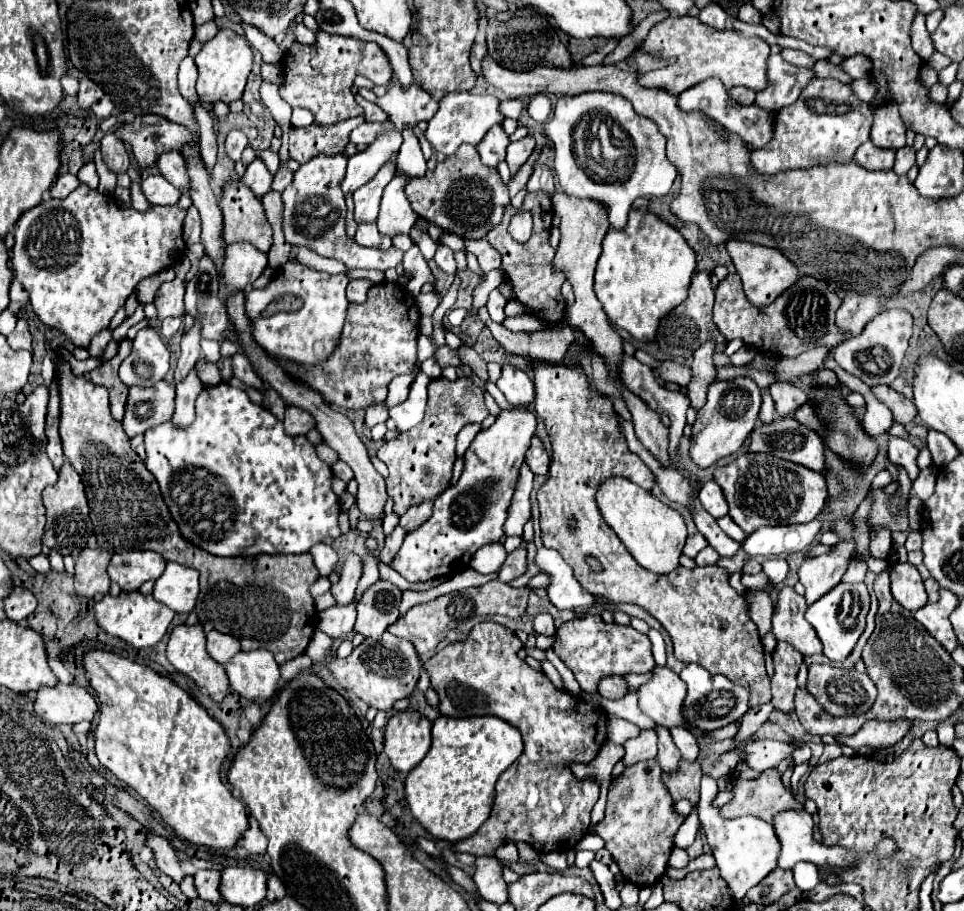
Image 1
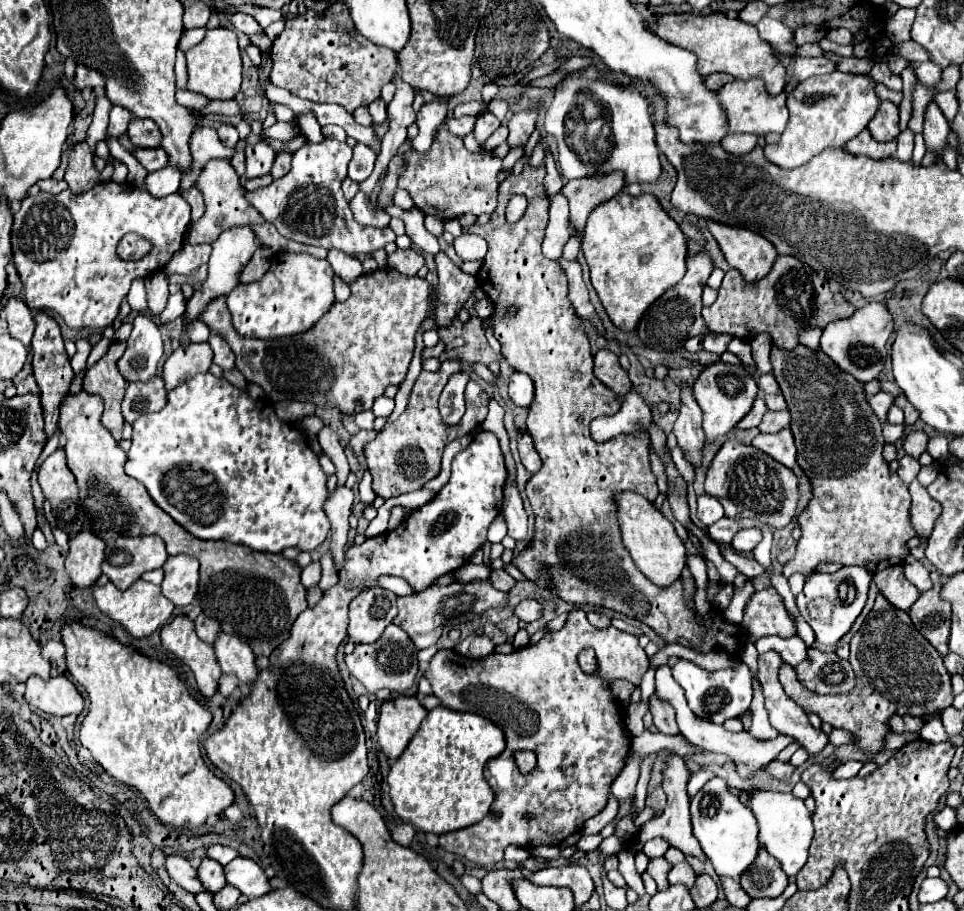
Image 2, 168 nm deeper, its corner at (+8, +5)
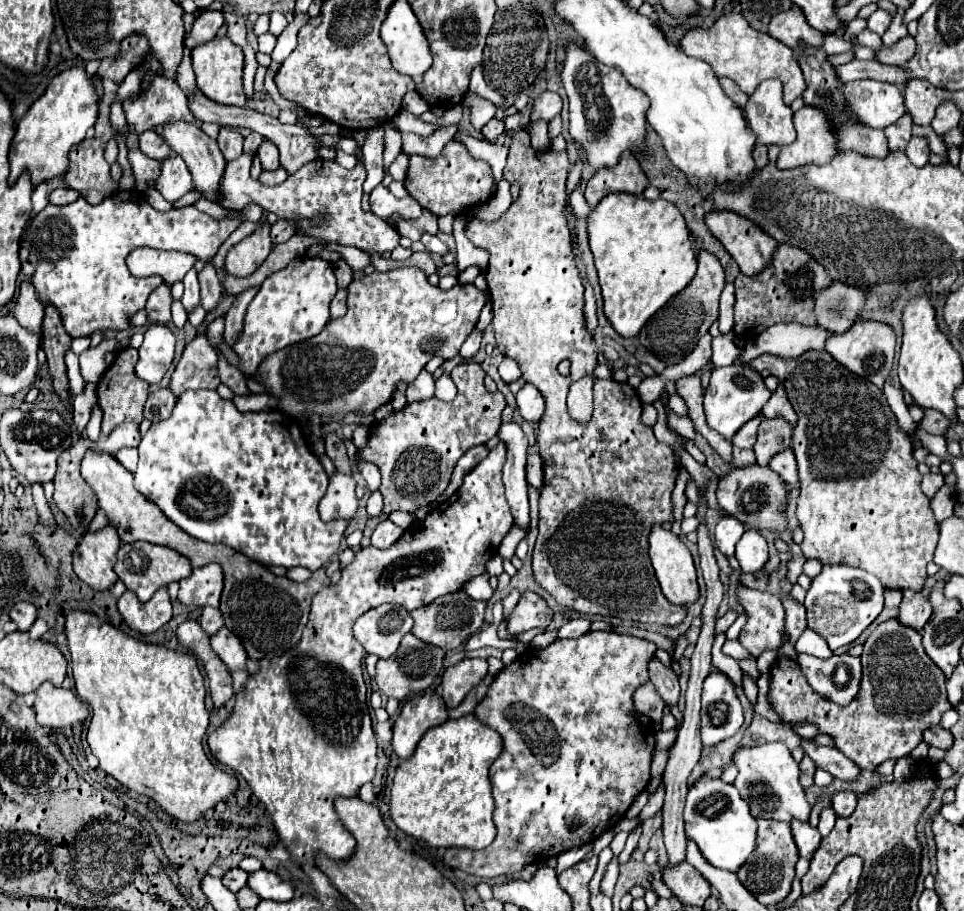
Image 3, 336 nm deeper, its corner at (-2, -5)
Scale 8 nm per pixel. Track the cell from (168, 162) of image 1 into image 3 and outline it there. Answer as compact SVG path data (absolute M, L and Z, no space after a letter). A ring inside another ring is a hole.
M133 150L129 152L129 162L135 174L135 188L145 192L145 186L149 180L157 180L157 176L161 176L161 162L147 158L145 154L141 154L141 150Z

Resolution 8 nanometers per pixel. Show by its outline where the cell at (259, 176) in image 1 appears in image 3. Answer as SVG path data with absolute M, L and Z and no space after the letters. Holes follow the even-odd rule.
M265 140L265 142L259 146L257 156L259 156L259 160L261 160L263 170L273 172L273 170L277 170L277 168L281 166L281 164L279 164L279 150L277 150L277 146L275 146L273 142L269 142L269 140Z

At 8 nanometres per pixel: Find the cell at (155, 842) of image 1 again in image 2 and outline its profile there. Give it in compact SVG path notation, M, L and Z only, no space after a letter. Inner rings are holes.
M167 856L167 862L165 862L165 868L169 872L169 876L179 884L183 886L187 892L191 894L199 894L199 892L207 892L207 888L199 882L197 878L197 870L191 866L191 862L183 856Z

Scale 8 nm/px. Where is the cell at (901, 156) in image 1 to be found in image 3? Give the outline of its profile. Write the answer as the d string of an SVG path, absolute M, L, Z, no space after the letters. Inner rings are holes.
M913 136L905 148L905 154L907 158L915 164L915 166L925 166L927 160L929 160L929 146L923 138L919 136Z

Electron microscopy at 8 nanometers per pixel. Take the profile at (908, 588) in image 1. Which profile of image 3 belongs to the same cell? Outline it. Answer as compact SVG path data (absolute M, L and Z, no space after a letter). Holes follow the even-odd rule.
M901 590L903 600L899 604L899 622L921 630L925 626L925 622L931 616L931 602L921 594L921 592L913 592L913 590Z

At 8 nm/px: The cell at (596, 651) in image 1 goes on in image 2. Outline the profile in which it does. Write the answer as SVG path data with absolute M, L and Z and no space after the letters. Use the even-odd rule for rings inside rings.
M573 610L571 616L569 616L569 620L567 620L567 624L565 624L565 628L561 628L561 630L557 630L557 632L545 634L537 644L531 644L531 646L527 644L525 648L519 648L519 650L515 650L513 654L495 654L495 652L493 652L493 654L485 656L485 662L483 662L483 660L469 660L469 662L467 662L465 656L455 654L453 650L439 650L439 652L431 658L431 666L429 666L429 670L425 672L427 680L429 680L431 686L433 686L433 694L435 694L435 696L443 702L443 706L447 706L449 710L473 712L473 714L485 716L487 720L491 720L495 726L499 726L499 728L503 730L505 740L507 740L507 748L505 748L499 756L491 758L491 760L487 762L487 766L485 766L485 780L489 782L489 786L491 786L493 792L495 792L495 800L493 800L493 806L491 806L491 814L485 816L483 822L479 822L479 824L475 824L475 826L471 826L471 828L467 828L467 830L457 830L457 832L439 836L439 846L445 848L447 852L453 852L453 854L457 854L457 856L461 856L461 858L465 858L465 860L475 862L475 864L479 864L479 866L487 866L487 864L495 864L495 862L503 860L503 852L505 852L505 848L507 848L509 844L515 844L515 846L521 846L521 848L527 848L527 850L535 848L537 844L553 844L553 846L559 846L567 836L579 832L579 830L583 828L583 824L585 824L591 816L599 814L599 812L607 806L607 798L609 798L609 794L611 794L611 784L613 784L613 780L621 774L621 770L623 770L623 766L625 766L625 758L627 758L627 754L629 754L629 750L631 750L631 740L629 740L629 736L625 734L625 718L627 718L627 712L625 712L625 708L621 708L621 702L611 694L609 684L611 684L611 680L617 680L617 678L623 678L623 680L629 680L629 682L641 682L641 678L643 678L643 674L647 672L647 668L649 668L649 658L647 658L645 650L639 646L637 636L627 634L627 632L623 632L623 630L617 630L617 628L613 628L613 626L609 626L609 628L605 628L605 630L599 630L599 628L595 628L595 626L589 624L589 620L587 620L587 616L585 616L583 610ZM583 648L593 648L595 654L597 654L597 666L599 666L599 668L597 668L595 674L585 674L585 672L579 668L579 664L577 664L577 654L579 654ZM517 750L531 750L531 752L537 754L537 766L535 766L529 774L521 774L521 772L519 772L519 768L517 768L517 764L515 764L515 758L513 758L513 754L515 754Z

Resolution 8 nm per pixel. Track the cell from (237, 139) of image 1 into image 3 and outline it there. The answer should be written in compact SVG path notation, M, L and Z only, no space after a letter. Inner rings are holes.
M221 128L217 144L219 144L219 150L223 152L227 162L235 160L243 154L243 136L233 128Z

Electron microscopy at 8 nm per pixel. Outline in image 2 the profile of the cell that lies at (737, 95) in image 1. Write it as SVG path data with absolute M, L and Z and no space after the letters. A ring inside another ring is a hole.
M709 74L707 78L705 78L705 84L707 84L707 88L711 88L713 92L717 92L717 90L721 90L727 82L733 82L735 78L733 76L727 76L727 74Z

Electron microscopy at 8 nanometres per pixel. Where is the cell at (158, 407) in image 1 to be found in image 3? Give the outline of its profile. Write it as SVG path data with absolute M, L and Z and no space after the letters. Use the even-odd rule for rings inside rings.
M159 388L149 394L145 408L143 408L143 416L151 422L165 420L165 418L169 418L175 402L177 402L177 398L173 396L173 392L169 388Z

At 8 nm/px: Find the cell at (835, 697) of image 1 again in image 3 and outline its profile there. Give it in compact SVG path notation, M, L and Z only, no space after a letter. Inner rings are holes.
M799 654L797 658L809 686L823 698L835 704L849 704L861 682L861 660L851 654L831 656L827 660L813 658L809 654Z

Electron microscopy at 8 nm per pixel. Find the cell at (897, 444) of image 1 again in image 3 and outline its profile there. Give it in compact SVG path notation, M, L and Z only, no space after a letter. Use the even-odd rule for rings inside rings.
M929 472L929 474L923 476L921 488L923 488L923 492L925 492L927 498L931 498L941 486L943 486L943 476L941 476L941 474L933 474L933 472Z

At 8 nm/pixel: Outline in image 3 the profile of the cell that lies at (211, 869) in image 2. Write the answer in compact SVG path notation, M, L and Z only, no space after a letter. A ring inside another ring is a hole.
M233 868L233 870L225 872L225 876L223 876L221 880L223 880L223 884L225 884L231 892L237 892L239 888L243 888L243 886L247 884L247 878L249 878L247 872L243 872L241 868Z

